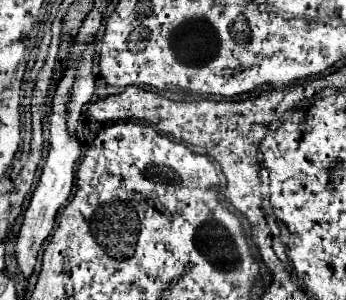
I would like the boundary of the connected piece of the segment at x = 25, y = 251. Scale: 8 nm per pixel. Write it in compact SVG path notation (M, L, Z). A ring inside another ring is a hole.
M64 79L64 83L60 83L60 87L56 89L56 95L54 95L54 101L52 101L52 111L50 111L50 117L48 117L50 119L48 121L48 155L44 159L40 183L32 193L32 201L28 205L28 209L26 209L26 215L24 215L20 233L18 233L16 261L18 261L18 267L20 267L24 279L28 279L34 273L36 257L38 257L40 249L44 247L46 239L50 237L54 225L56 225L58 211L64 207L64 203L68 201L68 197L72 193L74 167L76 167L78 157L82 155L78 139L68 135L66 123L64 123L64 91L68 91L68 83L72 83L72 79Z

